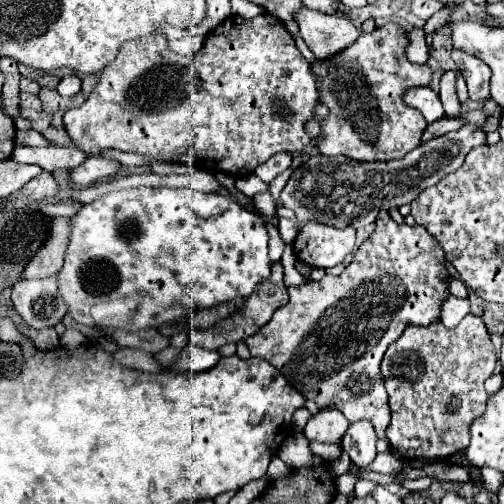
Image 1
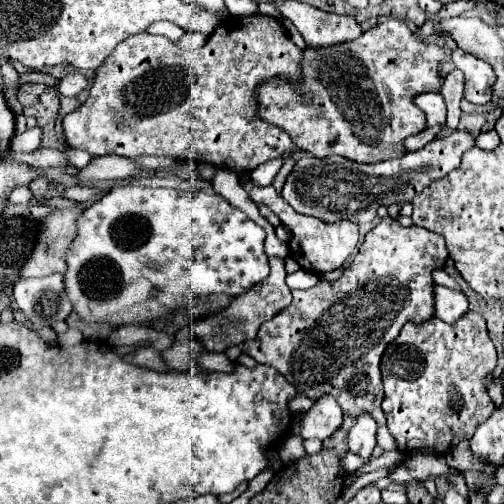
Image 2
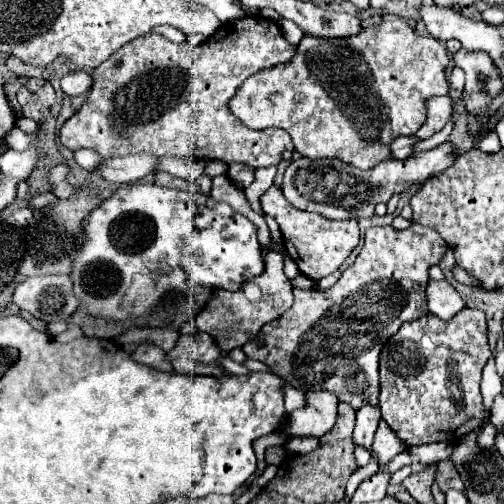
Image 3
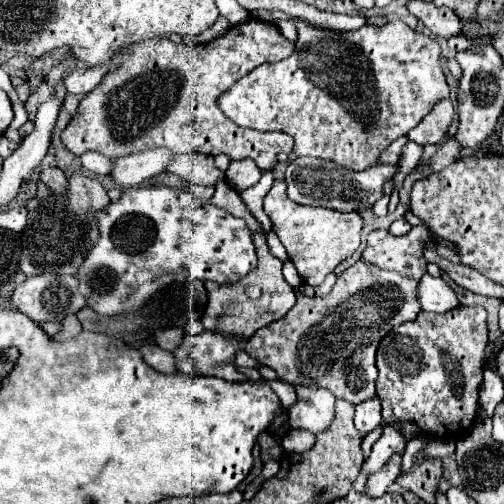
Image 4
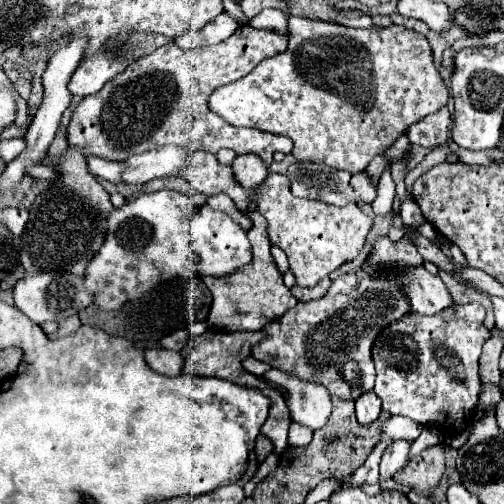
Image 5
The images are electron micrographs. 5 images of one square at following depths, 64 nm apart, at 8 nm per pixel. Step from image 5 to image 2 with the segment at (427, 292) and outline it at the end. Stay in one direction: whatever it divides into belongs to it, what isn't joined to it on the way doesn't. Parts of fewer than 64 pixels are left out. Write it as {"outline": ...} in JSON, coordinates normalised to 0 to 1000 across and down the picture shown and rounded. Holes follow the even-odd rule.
{"outline":[[[861,567],[861,627],[897,643],[929,619],[929,595],[917,579]]]}

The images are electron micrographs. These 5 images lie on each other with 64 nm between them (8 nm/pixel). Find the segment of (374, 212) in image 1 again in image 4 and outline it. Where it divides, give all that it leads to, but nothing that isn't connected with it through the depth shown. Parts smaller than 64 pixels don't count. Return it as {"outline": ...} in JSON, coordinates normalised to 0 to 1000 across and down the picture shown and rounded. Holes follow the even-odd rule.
{"outline":[[[587,313],[567,333],[567,361],[571,361],[571,389],[575,397],[591,397],[591,405],[615,405],[615,409],[643,409],[663,413],[675,421],[722,421],[742,409],[746,397],[758,389],[758,365],[762,357],[778,353],[786,345],[786,329],[738,329],[722,341],[702,341],[675,333],[671,325],[627,317],[627,313]]]}

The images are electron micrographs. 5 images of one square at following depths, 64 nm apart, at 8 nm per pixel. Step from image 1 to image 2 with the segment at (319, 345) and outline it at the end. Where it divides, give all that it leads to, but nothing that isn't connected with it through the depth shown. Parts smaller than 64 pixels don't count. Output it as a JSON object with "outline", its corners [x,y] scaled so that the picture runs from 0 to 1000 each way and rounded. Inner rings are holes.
{"outline":[[[754,409],[748,427],[762,437],[726,464],[714,500],[683,536],[683,544],[667,560],[631,560],[615,575],[579,575],[579,603],[563,619],[556,619],[556,627],[520,643],[508,675],[480,683],[480,698],[500,706],[512,722],[544,726],[587,770],[587,778],[607,782],[615,794],[627,794],[639,782],[659,782],[679,813],[698,829],[722,817],[738,817],[750,837],[750,885],[762,897],[782,897],[790,893],[790,885],[766,849],[766,825],[754,810],[762,790],[754,710],[762,690],[794,663],[794,651],[806,639],[841,639],[861,623],[857,536],[881,532],[889,496],[881,472],[865,460],[833,448],[798,452],[782,433],[770,429],[766,409]]]}

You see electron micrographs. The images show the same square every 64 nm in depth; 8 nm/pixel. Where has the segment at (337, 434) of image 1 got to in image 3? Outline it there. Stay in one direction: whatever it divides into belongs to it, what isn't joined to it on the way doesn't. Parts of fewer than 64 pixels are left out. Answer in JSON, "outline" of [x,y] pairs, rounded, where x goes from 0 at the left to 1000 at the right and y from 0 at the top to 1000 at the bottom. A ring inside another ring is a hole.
{"outline":[[[611,778],[607,802],[571,825],[571,857],[583,865],[643,865],[667,841],[671,794],[659,778]]]}

